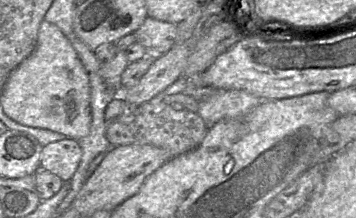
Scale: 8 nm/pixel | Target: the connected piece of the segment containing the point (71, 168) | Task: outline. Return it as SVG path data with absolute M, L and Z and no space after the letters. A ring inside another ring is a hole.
M65 138L43 146L40 167L67 182L74 175L82 156L77 140Z

